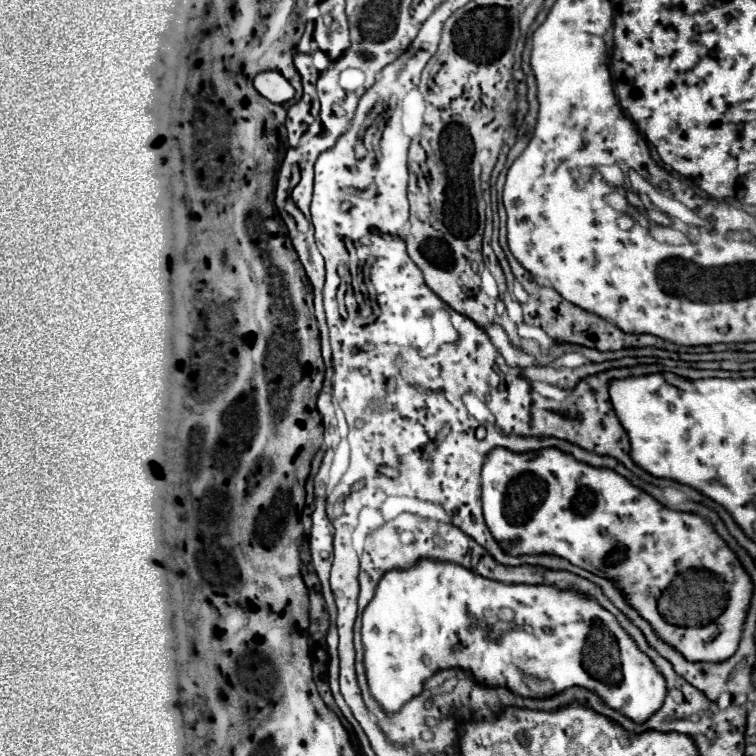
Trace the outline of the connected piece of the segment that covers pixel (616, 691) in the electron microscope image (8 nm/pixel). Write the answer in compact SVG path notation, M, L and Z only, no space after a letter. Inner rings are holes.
M420 560L420 564L416 564L416 568L408 568L408 572L388 572L388 576L380 580L376 596L362 616L362 644L370 692L386 712L398 712L410 698L424 690L424 682L432 674L446 668L466 670L476 684L488 688L504 686L522 698L534 698L534 694L538 698L552 696L570 686L580 686L594 692L606 706L636 724L646 722L662 706L666 696L664 678L656 668L652 668L652 660L638 650L636 642L618 626L616 618L596 600L556 586L502 584L476 576L458 564L436 560ZM504 606L514 610L516 626L502 632L500 640L488 640L488 630L478 620L486 612L496 614ZM470 616L476 618L474 628L470 628Z

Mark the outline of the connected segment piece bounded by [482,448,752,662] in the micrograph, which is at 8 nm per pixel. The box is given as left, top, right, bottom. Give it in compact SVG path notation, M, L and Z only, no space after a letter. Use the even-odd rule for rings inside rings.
M494 448L482 466L482 506L486 526L490 528L494 540L500 544L504 552L512 556L560 556L578 568L612 580L614 586L624 594L626 604L630 604L646 622L650 622L654 634L666 644L670 644L688 662L724 662L736 652L740 632L744 626L744 616L752 596L752 580L744 572L732 550L726 546L726 542L714 532L712 524L708 524L698 514L668 510L658 500L632 486L620 474L606 468L592 468L588 464L582 464L556 448L546 448L528 454L516 454L506 448ZM670 582L670 598L660 598L660 594L666 590Z

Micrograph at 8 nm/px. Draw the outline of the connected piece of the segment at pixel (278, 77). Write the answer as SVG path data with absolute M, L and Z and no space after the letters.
M260 72L256 78L254 78L254 88L264 96L268 98L270 102L274 104L282 104L282 102L288 102L294 98L294 88L292 84L280 74L280 72Z

